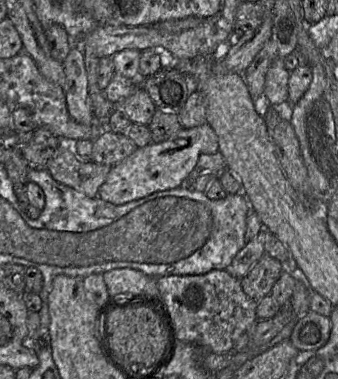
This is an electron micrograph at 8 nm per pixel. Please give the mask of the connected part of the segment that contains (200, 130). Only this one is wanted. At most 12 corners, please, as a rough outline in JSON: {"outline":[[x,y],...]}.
{"outline":[[209,124],[138,147],[112,166],[98,197],[123,205],[179,188],[203,154]]}

